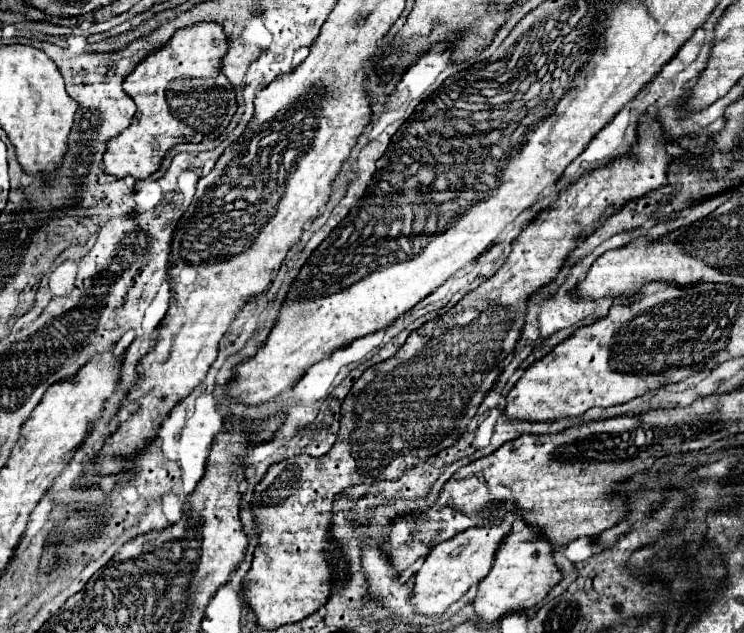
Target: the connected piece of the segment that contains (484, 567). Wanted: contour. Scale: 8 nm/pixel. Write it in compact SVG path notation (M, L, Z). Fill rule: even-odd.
M510 511L502 519L486 519L478 527L470 527L458 535L454 535L448 541L438 543L428 557L424 559L420 571L416 573L416 587L412 603L422 615L440 617L448 605L458 601L474 583L478 583L486 573L490 573L494 563L494 553L498 551L504 537L512 533L512 527L516 521L522 519L520 511Z

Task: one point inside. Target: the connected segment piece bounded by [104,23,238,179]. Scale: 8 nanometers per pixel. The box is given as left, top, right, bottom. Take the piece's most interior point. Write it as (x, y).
(183, 79)

